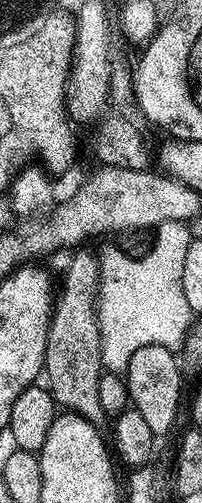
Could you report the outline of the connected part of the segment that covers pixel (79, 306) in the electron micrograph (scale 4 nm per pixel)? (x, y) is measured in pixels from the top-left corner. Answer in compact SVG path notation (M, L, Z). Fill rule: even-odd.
M88 245L75 248L73 253L61 289L59 286L48 325L44 377L46 387L59 408L76 412L92 425L100 427L108 419L98 398L98 383L104 371L99 320L100 259L99 254Z

